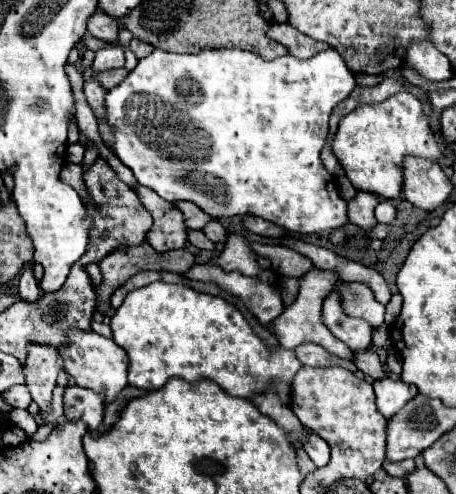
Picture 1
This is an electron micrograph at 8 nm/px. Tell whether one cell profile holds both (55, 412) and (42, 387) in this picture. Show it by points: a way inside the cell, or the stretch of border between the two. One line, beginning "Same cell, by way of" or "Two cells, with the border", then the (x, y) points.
Two cells, with the border (41, 414), (46, 413), (46, 411), (48, 411), (48, 409), (50, 408), (50, 399), (52, 398), (53, 390), (57, 385)

